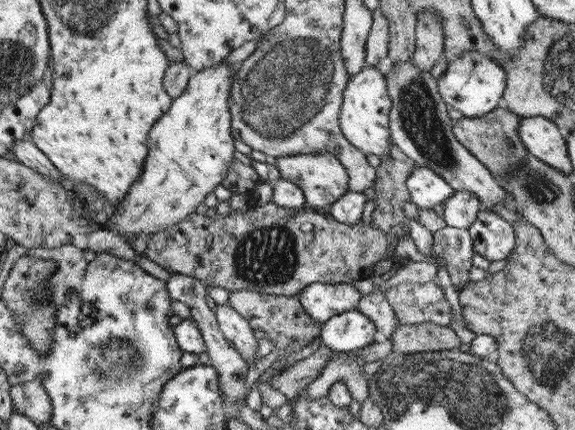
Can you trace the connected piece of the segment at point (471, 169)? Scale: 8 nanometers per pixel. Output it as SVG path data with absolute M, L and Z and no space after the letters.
M408 59L392 63L390 70L383 76L385 79L387 93L391 99L391 108L388 113L387 127L389 128L390 140L392 141L392 143L394 143L394 145L396 145L396 147L398 147L398 149L400 149L400 151L402 151L402 153L404 153L404 155L408 157L408 159L411 159L415 166L426 167L430 169L430 171L434 172L436 175L438 175L438 177L442 178L453 189L454 192L466 191L476 196L476 198L479 198L482 209L492 211L492 207L496 205L496 203L504 200L504 194L506 194L506 192L495 181L490 171L488 171L488 169L486 169L486 167L484 167L484 165L482 165L482 163L480 163L478 159L476 159L461 143L458 143L458 141L456 141L456 138L452 135L453 121L447 115L448 107L445 105L443 99L440 97L440 94L437 93L437 81L434 79L434 77L432 77L430 72L428 70L420 70L420 68L412 64L412 60Z

